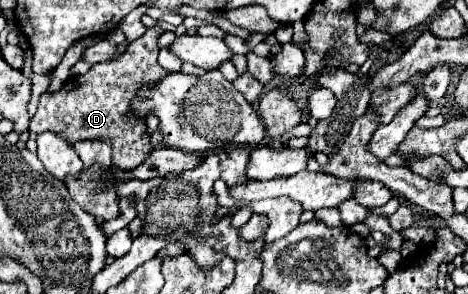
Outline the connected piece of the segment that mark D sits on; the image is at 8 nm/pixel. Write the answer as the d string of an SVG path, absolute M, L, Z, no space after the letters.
M163 26L147 30L141 38L133 40L125 54L121 54L117 60L95 64L83 76L71 76L55 94L45 92L39 100L39 108L31 120L29 130L35 134L47 130L59 132L67 138L69 144L75 144L79 140L109 140L113 146L115 168L133 170L143 164L143 160L147 160L147 156L153 152L153 144L151 136L147 134L147 126L139 126L145 120L133 114L131 100L137 96L139 88L153 86L163 80L163 76L167 76L167 70L157 62L157 40L163 32Z

